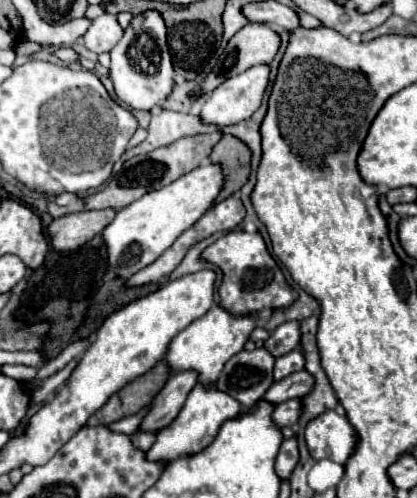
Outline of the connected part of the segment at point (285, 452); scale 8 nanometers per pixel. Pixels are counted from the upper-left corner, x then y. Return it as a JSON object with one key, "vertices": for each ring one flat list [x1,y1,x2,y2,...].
{"vertices":[[296,438,284,440,276,458,276,474,280,478,290,478,296,464,298,464,298,440]]}

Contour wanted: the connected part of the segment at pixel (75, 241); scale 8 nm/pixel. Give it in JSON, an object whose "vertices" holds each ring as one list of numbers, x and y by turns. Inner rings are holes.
{"vertices":[[104,208,104,210,84,210,76,214,68,214,62,218,52,220,52,224,46,228,46,236,50,238,54,250,68,252,84,246,90,242,98,232,114,220,116,210]]}

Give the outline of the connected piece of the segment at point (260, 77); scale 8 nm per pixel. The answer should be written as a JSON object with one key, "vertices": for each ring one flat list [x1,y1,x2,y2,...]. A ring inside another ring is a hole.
{"vertices":[[258,64,246,72,240,72,238,76,228,78,226,82,222,82,206,100,206,104,200,110,200,118,204,122,216,124,216,126,228,126,228,124,236,124,242,122,246,118,250,118,264,100,264,92,268,88,268,76,270,76,270,66,268,64]]}

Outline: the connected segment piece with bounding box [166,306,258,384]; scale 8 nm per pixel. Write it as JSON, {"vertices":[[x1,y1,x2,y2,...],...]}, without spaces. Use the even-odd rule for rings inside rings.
{"vertices":[[214,306,208,310,202,318,194,320,186,330,182,330,168,346,166,360,172,370,196,370,198,380,204,384,216,382,218,374,222,372,224,364,238,354,244,344,248,342,252,330,258,326,258,314,254,316,234,316,232,312,226,312,222,306]]}

